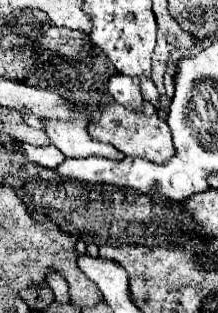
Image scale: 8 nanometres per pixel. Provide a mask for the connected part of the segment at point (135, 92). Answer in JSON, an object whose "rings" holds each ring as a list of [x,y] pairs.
{"rings":[[[114,74],[108,80],[108,92],[110,96],[126,106],[142,106],[144,98],[140,94],[140,86],[138,86],[138,78],[128,78],[128,76],[118,76]]]}

